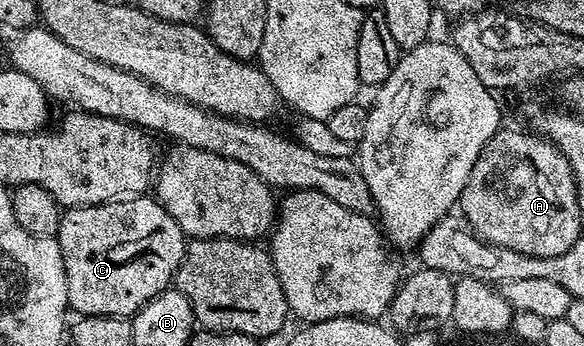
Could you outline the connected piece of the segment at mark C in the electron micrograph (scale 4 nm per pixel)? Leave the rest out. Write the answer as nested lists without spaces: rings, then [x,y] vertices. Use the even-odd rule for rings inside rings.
[[[149,194],[62,211],[55,239],[63,254],[70,309],[81,316],[126,318],[174,283],[187,243],[175,218]]]

